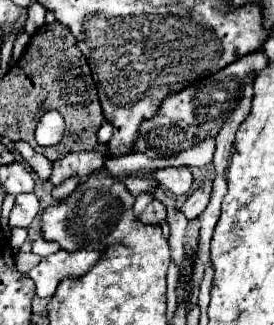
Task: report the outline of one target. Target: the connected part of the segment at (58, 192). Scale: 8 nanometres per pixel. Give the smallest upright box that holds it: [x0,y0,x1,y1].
[51,180,79,202]

